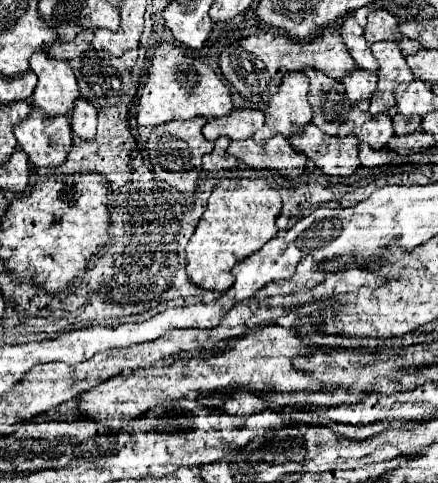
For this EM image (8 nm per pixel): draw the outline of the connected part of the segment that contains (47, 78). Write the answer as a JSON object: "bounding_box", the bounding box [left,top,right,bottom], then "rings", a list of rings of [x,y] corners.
{"bounding_box":[30,51,80,117],"rings":[[[38,51],[34,57],[30,57],[30,69],[38,75],[32,103],[38,105],[48,117],[66,115],[72,111],[80,91],[70,65],[62,59],[52,59]]]}

